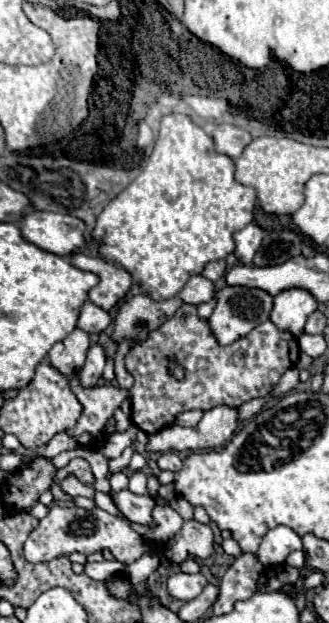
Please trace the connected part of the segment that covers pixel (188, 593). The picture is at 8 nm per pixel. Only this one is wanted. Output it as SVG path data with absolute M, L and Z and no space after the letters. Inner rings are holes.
M176 572L168 578L168 592L172 598L188 602L188 600L196 598L206 584L208 584L208 580L202 574Z

